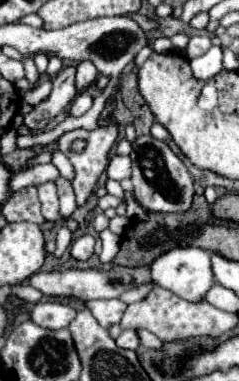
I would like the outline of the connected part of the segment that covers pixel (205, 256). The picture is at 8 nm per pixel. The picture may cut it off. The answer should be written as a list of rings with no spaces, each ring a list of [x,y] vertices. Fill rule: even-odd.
[[[177,247],[151,265],[153,283],[173,291],[185,301],[203,301],[215,285],[211,253],[197,247]]]

